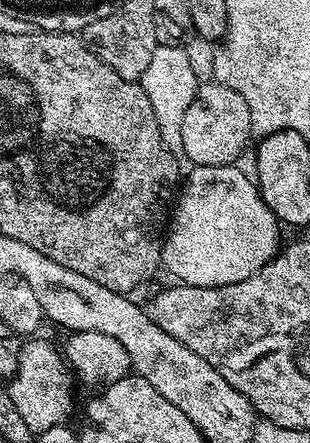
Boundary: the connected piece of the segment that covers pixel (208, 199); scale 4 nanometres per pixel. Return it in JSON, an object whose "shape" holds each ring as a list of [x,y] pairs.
{"shape":[[[239,165],[230,166],[192,166],[187,171],[182,185],[174,198],[170,210],[170,221],[166,226],[166,237],[162,242],[162,266],[173,274],[177,283],[185,286],[225,286],[238,284],[246,276],[254,276],[281,249],[281,223],[260,195],[255,181],[244,180]]]}

